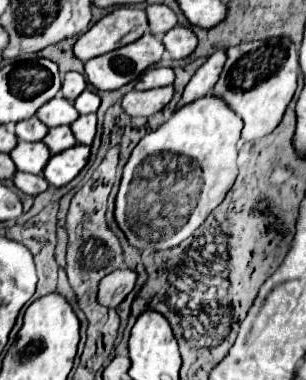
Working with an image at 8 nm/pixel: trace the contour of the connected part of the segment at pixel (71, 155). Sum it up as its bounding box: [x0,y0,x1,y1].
[43,144,91,188]

